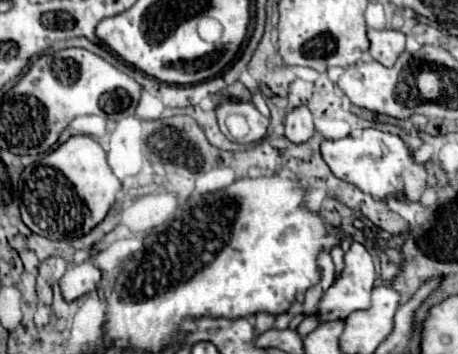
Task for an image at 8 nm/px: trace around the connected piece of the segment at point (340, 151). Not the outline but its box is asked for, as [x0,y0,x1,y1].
[322,129,412,201]

